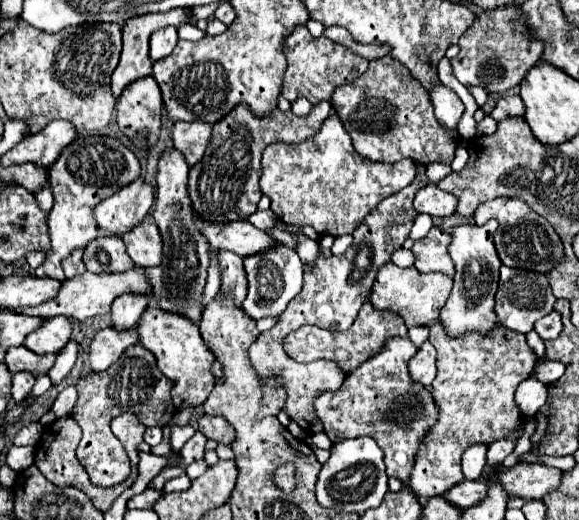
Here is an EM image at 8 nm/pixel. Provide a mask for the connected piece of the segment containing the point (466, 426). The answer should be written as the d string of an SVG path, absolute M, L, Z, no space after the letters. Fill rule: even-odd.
M436 321L430 325L428 339L438 351L438 375L432 383L432 395L440 407L440 419L430 437L426 437L408 481L422 501L446 493L464 479L460 457L468 447L490 445L516 433L524 415L514 401L514 391L538 361L526 343L526 335L504 325L496 325L490 333L468 331L460 337L450 337L444 325Z

